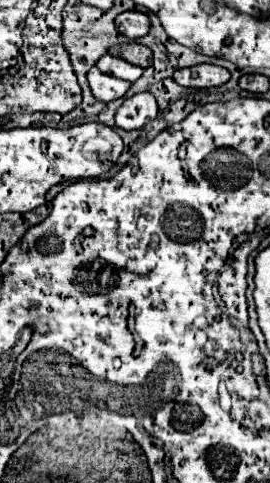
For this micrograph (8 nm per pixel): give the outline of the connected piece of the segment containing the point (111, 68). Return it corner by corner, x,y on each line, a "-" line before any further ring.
104,55
100,57
100,61
96,63
96,67
102,71
102,73
108,73
112,77
118,77
118,79
124,79
124,81
130,81
134,83
140,75
142,75
142,69
124,61
124,59
116,59
112,55

